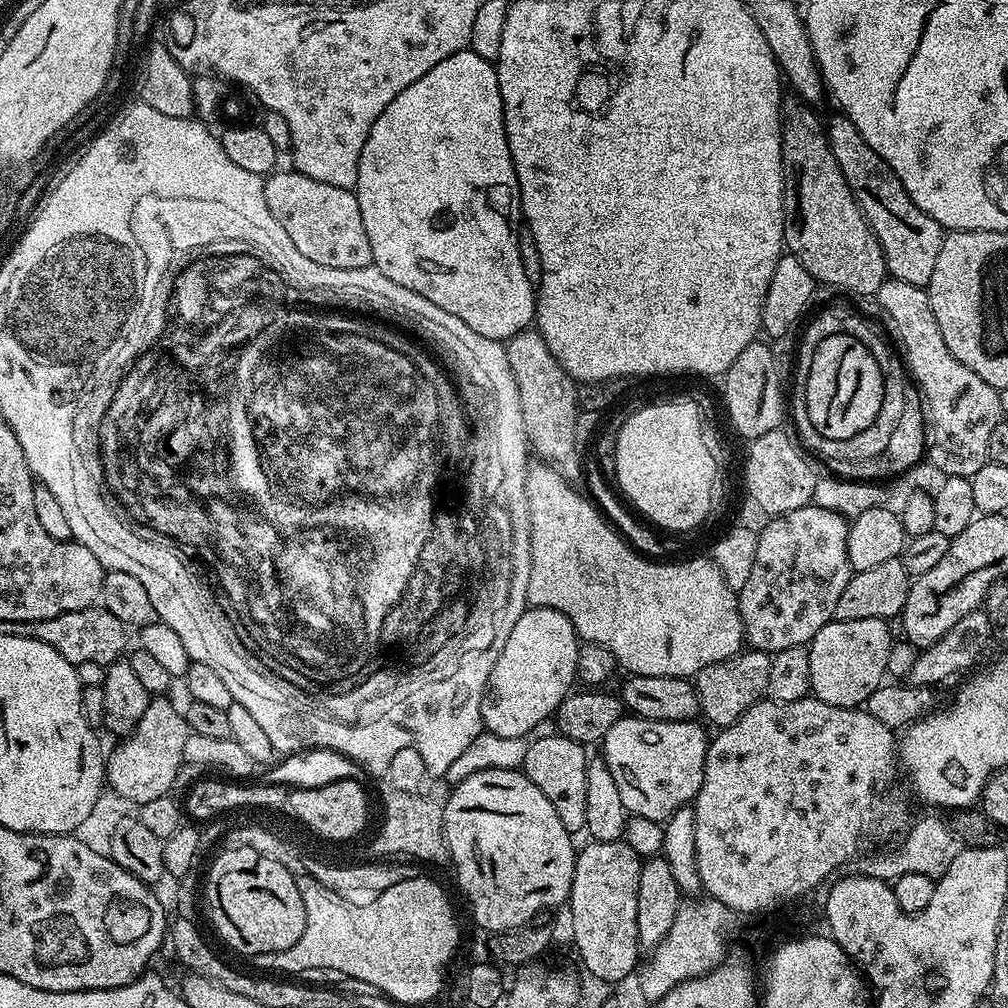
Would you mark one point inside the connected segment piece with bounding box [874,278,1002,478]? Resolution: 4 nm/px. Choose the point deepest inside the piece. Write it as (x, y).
(961, 411)

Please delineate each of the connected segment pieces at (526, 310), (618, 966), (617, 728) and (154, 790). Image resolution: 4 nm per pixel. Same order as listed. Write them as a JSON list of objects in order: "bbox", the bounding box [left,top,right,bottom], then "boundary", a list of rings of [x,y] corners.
[{"bbox":[355,50,536,342],"boundary":[[[465,50],[438,62],[434,70],[422,74],[418,82],[410,82],[382,114],[374,122],[370,134],[366,138],[366,146],[362,146],[362,158],[358,162],[358,182],[355,186],[358,206],[362,210],[362,222],[366,225],[366,238],[370,238],[372,263],[386,278],[406,286],[406,290],[414,290],[414,294],[422,294],[434,306],[442,306],[449,314],[458,314],[470,330],[482,334],[485,338],[507,342],[512,336],[525,331],[536,319],[536,297],[530,278],[526,278],[526,270],[522,270],[522,262],[518,254],[518,234],[522,227],[520,211],[520,187],[516,181],[514,162],[508,145],[508,135],[504,129],[504,107],[502,94],[498,86],[495,63],[482,58],[476,52]]]},{"bbox":[566,840,642,984],"boundary":[[[592,840],[576,854],[572,892],[566,901],[566,908],[572,911],[572,936],[576,939],[576,952],[580,955],[585,970],[594,979],[605,980],[608,984],[626,979],[632,971],[635,973],[636,959],[642,955],[638,942],[638,878],[641,863],[641,856],[623,840]]]},{"bbox":[602,715,709,821],"boundary":[[[625,715],[604,735],[602,758],[614,777],[614,786],[622,798],[629,814],[666,821],[682,807],[691,805],[702,786],[706,754],[708,753],[709,733],[704,733],[705,725],[696,720],[666,722],[665,720],[641,720],[639,716]]]},{"bbox":[106,698,188,806],"boundary":[[[168,698],[149,699],[146,714],[142,714],[138,726],[123,737],[117,743],[120,745],[106,756],[107,787],[113,788],[122,799],[129,800],[133,806],[169,795],[173,791],[172,783],[184,764],[182,746],[186,746],[188,723],[184,721],[183,711],[164,699]]]}]

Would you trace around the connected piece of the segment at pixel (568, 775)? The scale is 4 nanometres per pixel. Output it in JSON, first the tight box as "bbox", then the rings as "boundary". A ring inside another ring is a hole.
{"bbox":[522,734,589,833],"boundary":[[[559,734],[552,736],[537,735],[526,750],[526,758],[522,765],[524,775],[550,798],[550,806],[558,813],[562,826],[568,833],[574,833],[585,828],[586,822],[586,770],[588,769],[589,753],[585,745],[574,742]],[[540,736],[540,737],[539,737]]]}

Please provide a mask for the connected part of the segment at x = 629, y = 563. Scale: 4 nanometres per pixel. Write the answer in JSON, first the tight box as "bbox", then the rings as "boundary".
{"bbox":[526,462,745,678],"boundary":[[[536,462],[529,467],[526,478],[526,496],[529,499],[530,512],[530,580],[528,588],[528,603],[534,608],[553,608],[566,618],[574,626],[577,637],[581,641],[598,646],[606,646],[614,654],[617,665],[625,668],[625,673],[634,676],[682,676],[685,678],[695,677],[706,666],[714,662],[722,662],[726,658],[735,656],[737,652],[745,647],[744,623],[740,617],[740,601],[737,593],[722,578],[718,566],[711,559],[684,560],[681,564],[655,564],[656,560],[645,558],[617,531],[615,527],[602,515],[600,508],[587,495],[579,496],[572,489],[573,485],[565,480],[560,473],[555,472],[549,464]]]}

